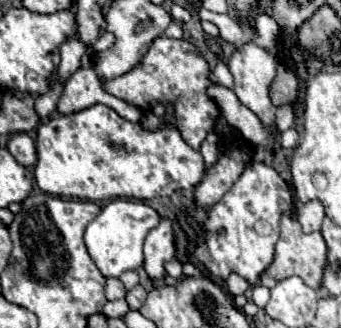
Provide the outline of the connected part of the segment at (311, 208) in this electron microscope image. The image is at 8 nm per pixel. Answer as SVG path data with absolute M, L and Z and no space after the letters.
M313 201L313 203L301 203L301 205L297 205L295 215L303 223L303 231L305 233L313 233L313 231L321 229L321 217L325 213L321 211L321 203Z

